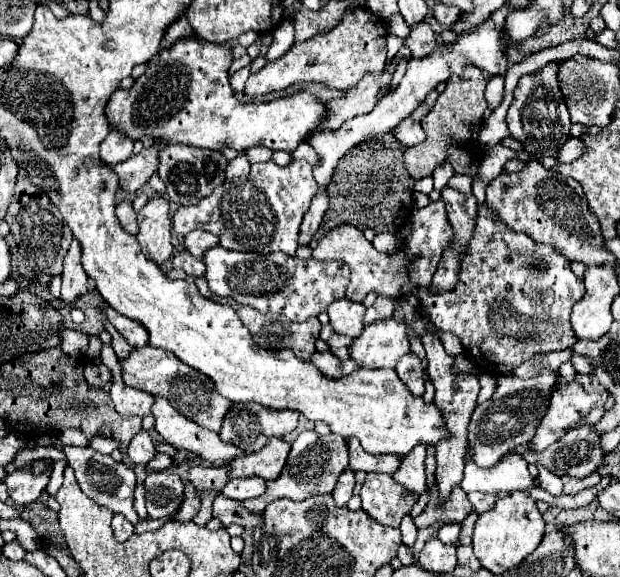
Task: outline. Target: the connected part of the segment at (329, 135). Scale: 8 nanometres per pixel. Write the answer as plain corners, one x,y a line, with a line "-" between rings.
492,19
482,21
478,27
474,27
470,33
460,35
454,43
442,43
434,49
434,53
430,53
428,57
422,59
410,59
408,61
408,71
404,75
404,79
400,81
398,89
394,93
388,93
384,99
378,101
378,105
374,107
374,111
366,113
366,115
358,115
354,119
350,119
348,123
344,123
338,131
324,131
324,133
316,133
310,137
310,145
314,147
314,151
320,157
320,163
314,167
314,179
318,183
320,189
326,189
330,179
332,179
332,171
338,165
338,161
352,149
356,147
360,141
368,139
368,137
380,137
384,133
390,133
400,121
404,121
406,117
410,117
412,109
416,109
422,99
434,91
440,83
448,81
450,75
460,75
464,67
474,65
490,75
500,75
504,77
508,71
508,57
506,51
508,47
516,45
516,41
512,41
506,35
504,27
498,27
492,23

